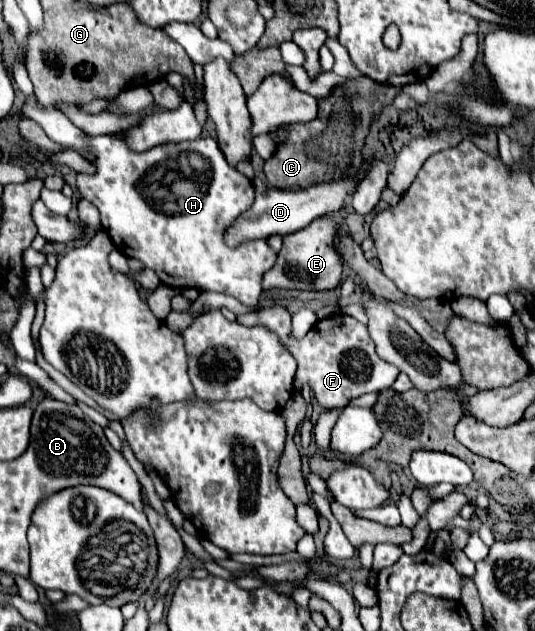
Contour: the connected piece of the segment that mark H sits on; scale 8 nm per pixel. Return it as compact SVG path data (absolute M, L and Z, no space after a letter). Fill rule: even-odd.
M35 96L27 98L23 112L27 118L43 126L45 134L49 138L55 138L57 144L71 146L81 154L93 156L89 162L95 166L95 174L77 174L77 190L83 192L83 198L97 206L97 210L101 212L101 226L111 236L113 244L121 254L141 260L147 268L157 272L163 284L177 288L193 286L197 290L215 290L251 306L259 302L259 294L263 290L263 274L275 264L277 254L267 246L265 240L253 240L249 244L241 244L239 248L225 246L225 228L253 204L255 194L251 180L241 172L229 168L223 152L211 136L197 138L193 142L159 144L149 152L137 154L131 152L125 144L121 144L119 136L85 134L85 130L77 128L63 112L57 112L55 108L43 108ZM199 158L207 162L207 172L183 172L183 166L195 164Z

